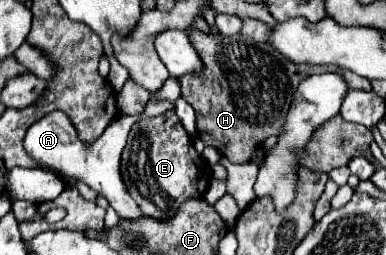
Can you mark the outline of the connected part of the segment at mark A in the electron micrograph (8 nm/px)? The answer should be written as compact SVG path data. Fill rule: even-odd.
M49 112L27 128L23 148L37 162L39 168L51 170L65 184L73 180L85 182L91 190L105 196L111 208L115 208L115 212L121 218L137 218L141 216L141 210L137 208L135 200L129 196L121 178L121 152L125 148L127 134L137 120L139 120L137 116L125 116L125 114L117 116L93 144L83 144L73 122L69 120L69 116L65 116L65 112ZM91 150L93 150L93 156L91 156Z

